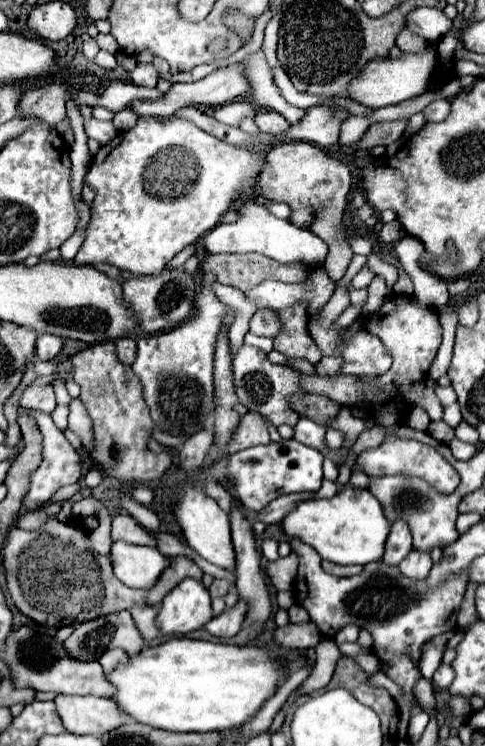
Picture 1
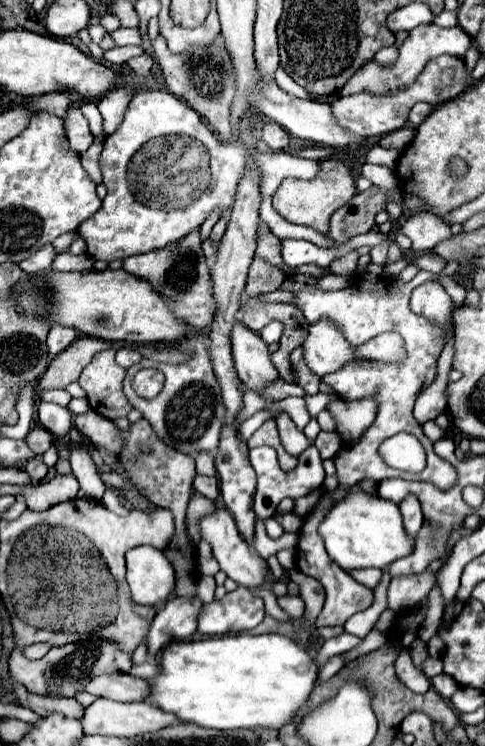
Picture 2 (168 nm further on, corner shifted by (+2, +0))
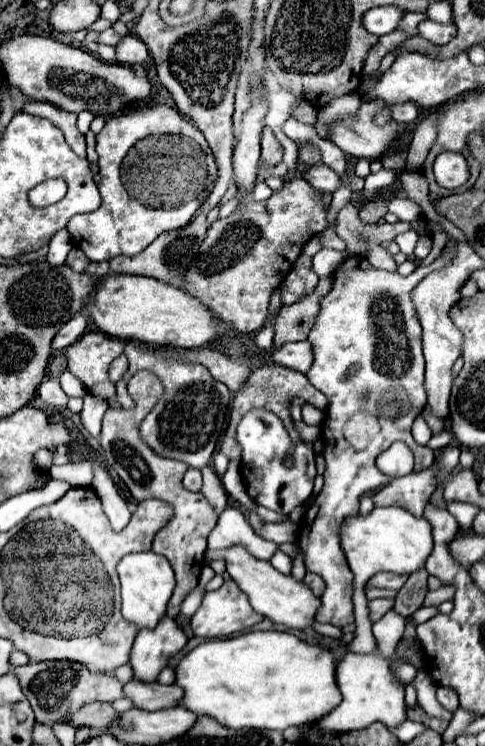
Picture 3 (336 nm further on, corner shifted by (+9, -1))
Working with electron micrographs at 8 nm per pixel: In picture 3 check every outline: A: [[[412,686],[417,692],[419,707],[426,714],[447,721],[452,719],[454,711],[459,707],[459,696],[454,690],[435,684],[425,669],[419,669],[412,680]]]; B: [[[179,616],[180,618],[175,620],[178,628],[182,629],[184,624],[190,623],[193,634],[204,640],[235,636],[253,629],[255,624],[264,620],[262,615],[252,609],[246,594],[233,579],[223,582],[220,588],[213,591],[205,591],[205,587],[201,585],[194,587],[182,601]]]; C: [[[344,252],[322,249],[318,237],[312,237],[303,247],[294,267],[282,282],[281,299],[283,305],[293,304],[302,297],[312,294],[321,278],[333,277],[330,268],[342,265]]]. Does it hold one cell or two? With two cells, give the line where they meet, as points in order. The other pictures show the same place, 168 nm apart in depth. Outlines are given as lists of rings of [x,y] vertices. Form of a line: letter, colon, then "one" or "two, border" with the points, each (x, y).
A: two, border (437, 685), (436, 700), (443, 708), (452, 713)
B: two, border (205, 591), (201, 603), (190, 619), (190, 622)
C: two, border (321, 249), (310, 260), (311, 269), (319, 278)

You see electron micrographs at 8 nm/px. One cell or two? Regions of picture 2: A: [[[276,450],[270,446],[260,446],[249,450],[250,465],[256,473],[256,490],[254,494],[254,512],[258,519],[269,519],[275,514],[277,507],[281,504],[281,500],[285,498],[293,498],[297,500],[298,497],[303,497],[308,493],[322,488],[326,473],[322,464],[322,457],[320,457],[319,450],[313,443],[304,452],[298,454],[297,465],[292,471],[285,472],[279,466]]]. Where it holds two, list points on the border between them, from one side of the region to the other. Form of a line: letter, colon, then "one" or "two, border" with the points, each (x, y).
A: one

